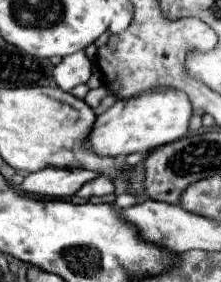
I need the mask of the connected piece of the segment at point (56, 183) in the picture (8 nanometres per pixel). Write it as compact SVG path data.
M47 167L39 173L29 173L21 189L29 195L37 197L51 197L51 199L65 199L79 191L79 187L91 179L95 179L99 173L87 171L87 169L57 169Z

